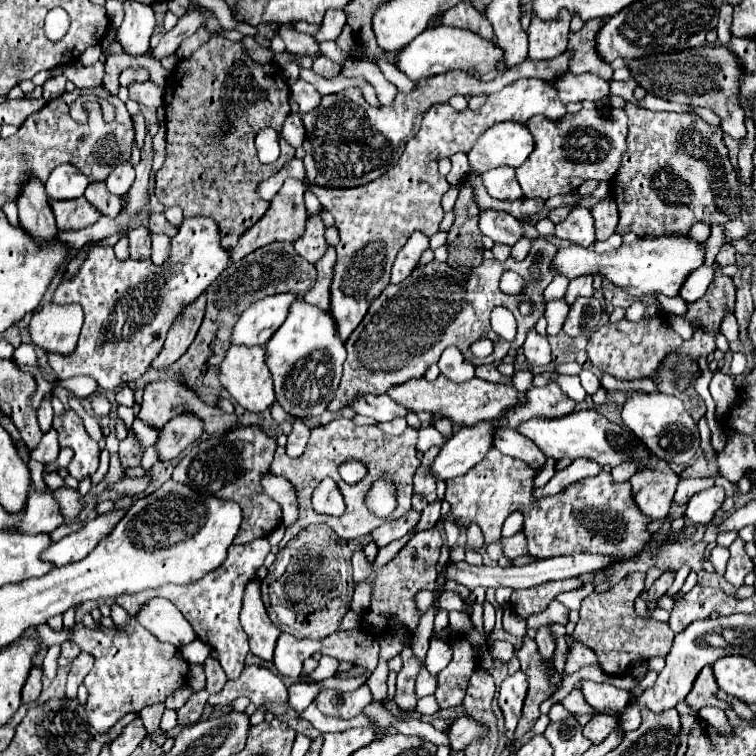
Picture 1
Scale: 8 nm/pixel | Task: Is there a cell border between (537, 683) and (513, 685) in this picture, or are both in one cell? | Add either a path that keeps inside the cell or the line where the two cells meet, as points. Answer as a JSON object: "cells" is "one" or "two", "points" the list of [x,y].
{"cells":"two","points":[[513,741],[514,732],[516,731],[518,722],[520,721],[524,700],[528,691],[528,679],[526,674],[524,674],[521,670]]}

